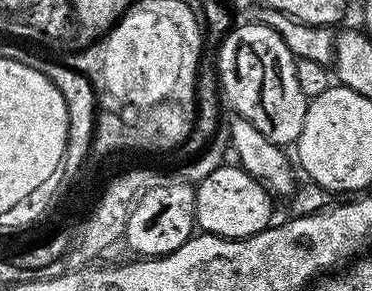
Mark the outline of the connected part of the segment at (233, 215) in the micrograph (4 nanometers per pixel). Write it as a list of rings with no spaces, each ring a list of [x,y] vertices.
[[[239,164],[220,165],[212,169],[196,190],[196,223],[203,232],[219,237],[249,237],[273,224],[273,194],[265,185],[250,176]]]

